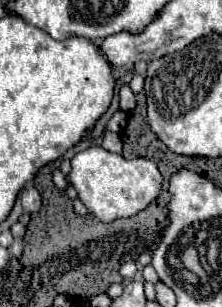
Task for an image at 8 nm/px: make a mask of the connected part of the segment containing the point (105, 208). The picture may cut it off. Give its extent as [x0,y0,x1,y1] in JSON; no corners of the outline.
[68,145,162,223]

